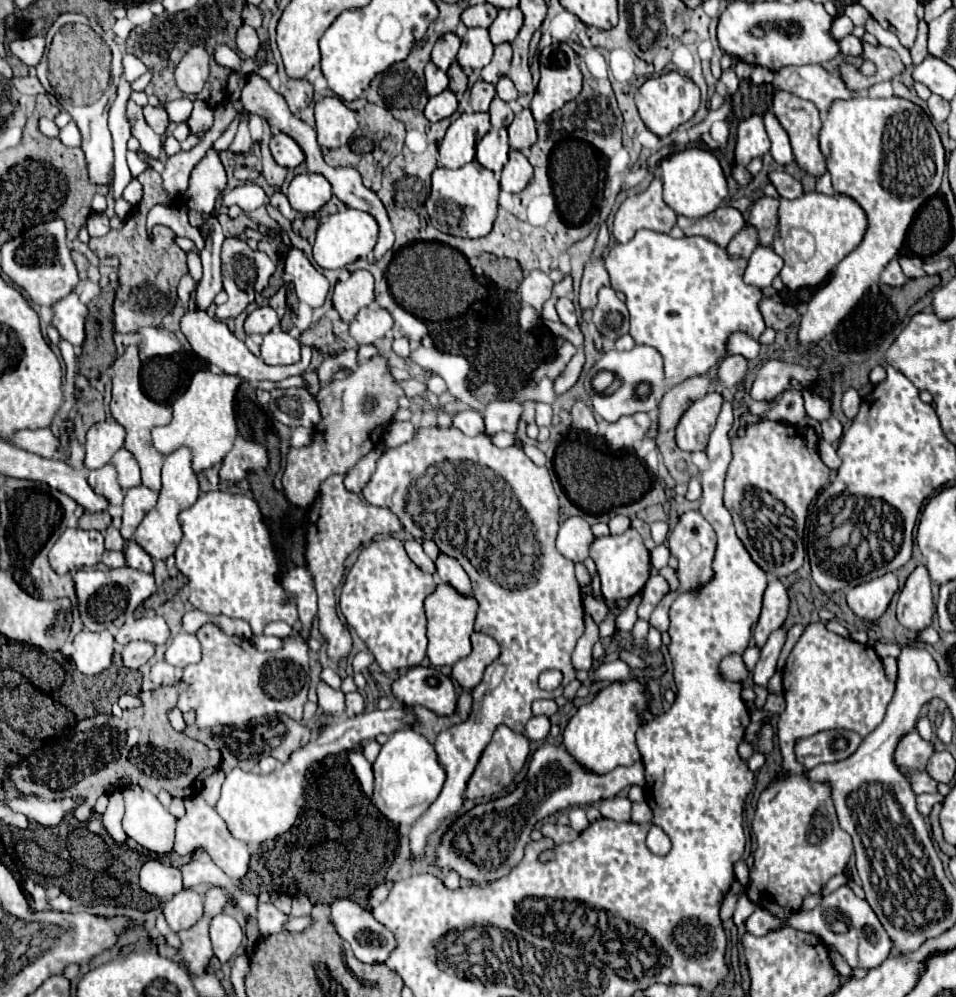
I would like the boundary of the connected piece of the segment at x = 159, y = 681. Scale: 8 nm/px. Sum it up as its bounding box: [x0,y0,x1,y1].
[150,661,178,685]

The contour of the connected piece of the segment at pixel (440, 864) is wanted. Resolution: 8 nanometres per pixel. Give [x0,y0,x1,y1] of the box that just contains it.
[436,741,644,885]

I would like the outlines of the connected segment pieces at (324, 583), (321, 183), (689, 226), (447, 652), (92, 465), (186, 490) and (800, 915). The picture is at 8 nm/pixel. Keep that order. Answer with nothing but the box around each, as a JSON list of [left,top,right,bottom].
[[306,475,400,661],[286,173,332,215],[678,205,746,247],[424,583,478,665],[84,421,126,469],[134,447,200,559],[788,887,892,969]]

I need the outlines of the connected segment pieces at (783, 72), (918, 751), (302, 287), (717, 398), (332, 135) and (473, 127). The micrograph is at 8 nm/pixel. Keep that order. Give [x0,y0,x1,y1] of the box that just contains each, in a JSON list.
[[774,65,852,113],[896,729,938,795],[286,247,328,307],[676,391,722,453],[316,97,358,147],[438,113,490,167]]

